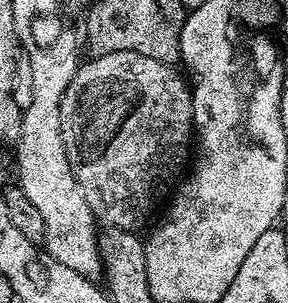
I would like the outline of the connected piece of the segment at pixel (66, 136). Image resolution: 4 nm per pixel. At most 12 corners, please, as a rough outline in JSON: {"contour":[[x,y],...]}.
{"contour":[[115,50],[62,96],[66,160],[133,232],[189,165],[192,86]]}

